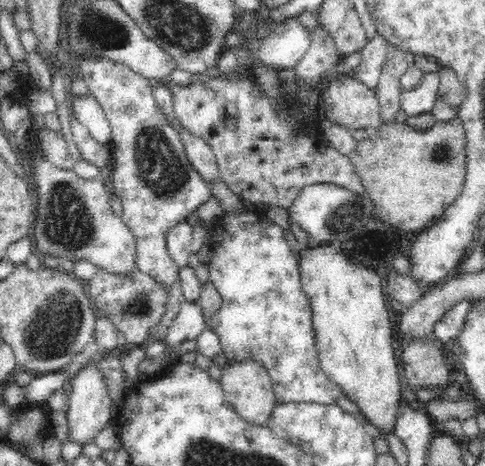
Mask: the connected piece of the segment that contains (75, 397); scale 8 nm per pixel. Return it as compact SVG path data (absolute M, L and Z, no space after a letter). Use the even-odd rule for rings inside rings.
M89 360L85 366L70 380L71 394L68 395L69 432L75 442L93 444L93 438L107 426L114 422L113 398L108 393L103 375L97 368L97 362Z

